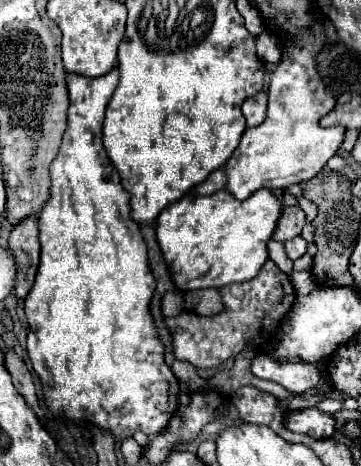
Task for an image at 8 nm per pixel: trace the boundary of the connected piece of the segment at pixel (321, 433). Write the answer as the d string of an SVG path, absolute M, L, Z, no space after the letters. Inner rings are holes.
M302 409L286 413L286 427L294 433L304 433L312 439L326 439L334 433L334 417L318 409Z

